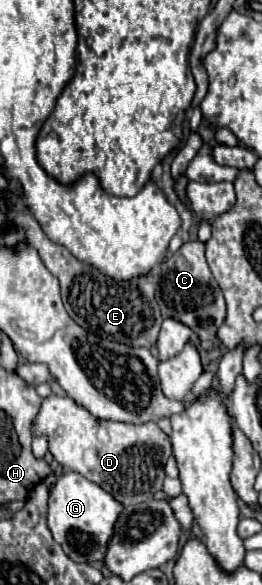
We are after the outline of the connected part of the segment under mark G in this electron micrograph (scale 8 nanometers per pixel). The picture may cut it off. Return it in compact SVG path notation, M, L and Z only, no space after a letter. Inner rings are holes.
M65 473L57 479L55 489L49 495L47 525L53 539L63 547L69 559L77 563L103 563L109 541L113 537L115 521L119 519L123 507L107 491L101 491L95 483L89 483L83 475Z

